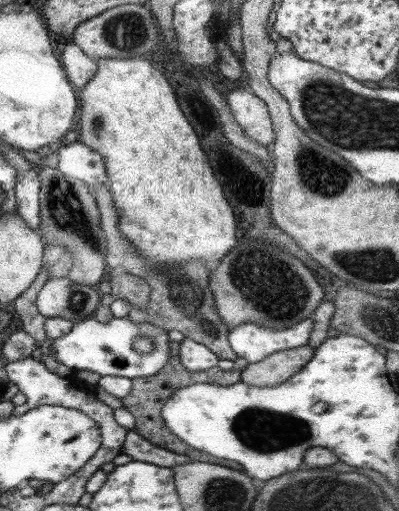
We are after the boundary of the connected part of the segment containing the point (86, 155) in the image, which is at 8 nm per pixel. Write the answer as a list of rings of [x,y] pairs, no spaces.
[[[74,142],[67,143],[57,153],[59,171],[69,178],[84,181],[91,193],[99,186],[107,186],[103,161],[99,159],[99,155],[95,155],[95,151],[89,151],[80,142]]]

